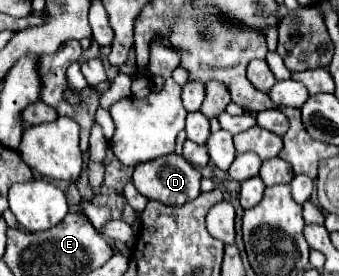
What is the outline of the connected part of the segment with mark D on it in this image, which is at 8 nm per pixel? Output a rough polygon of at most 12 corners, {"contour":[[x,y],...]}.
{"contour":[[178,154],[136,166],[148,200],[182,206],[200,194],[200,172]]}

